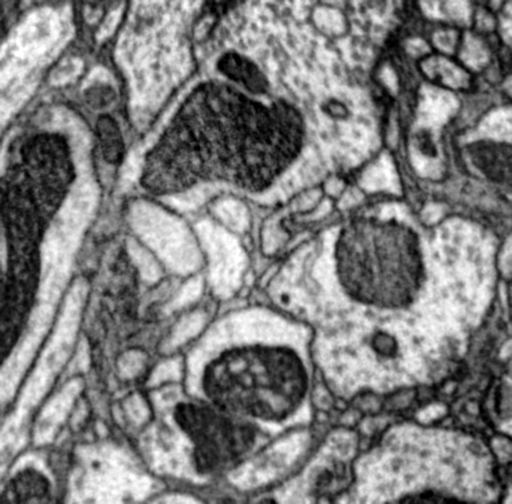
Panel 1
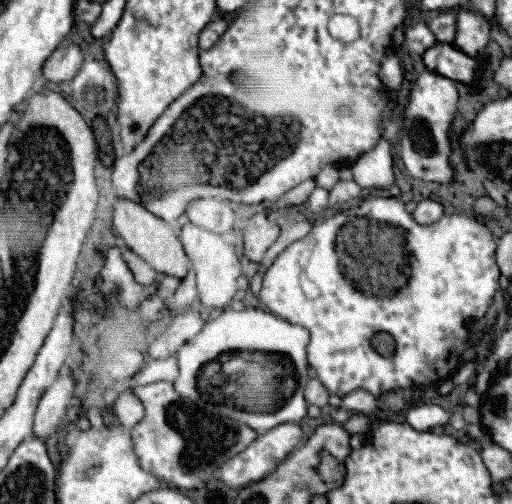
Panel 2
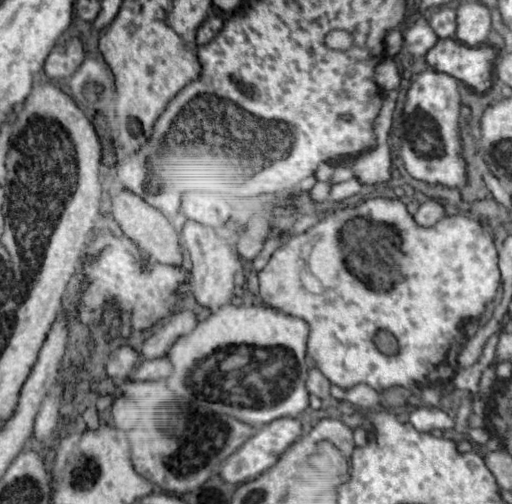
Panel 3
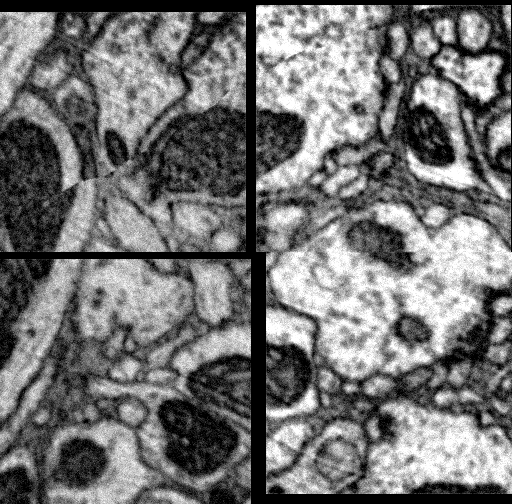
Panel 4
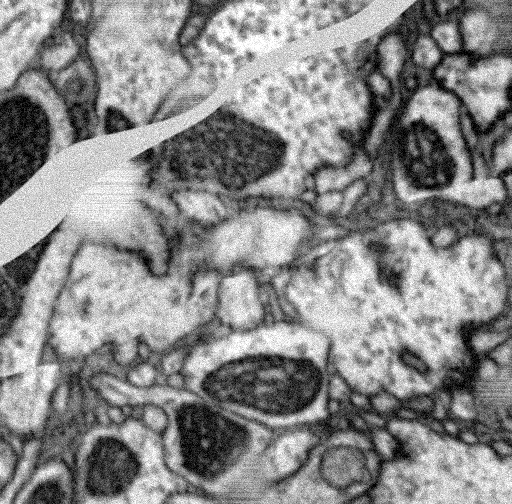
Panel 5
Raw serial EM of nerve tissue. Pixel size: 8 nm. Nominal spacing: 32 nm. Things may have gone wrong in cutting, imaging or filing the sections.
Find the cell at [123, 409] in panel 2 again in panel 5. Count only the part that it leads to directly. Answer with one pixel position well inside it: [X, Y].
[156, 419]

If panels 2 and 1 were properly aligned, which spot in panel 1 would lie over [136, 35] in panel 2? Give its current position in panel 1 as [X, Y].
[138, 33]

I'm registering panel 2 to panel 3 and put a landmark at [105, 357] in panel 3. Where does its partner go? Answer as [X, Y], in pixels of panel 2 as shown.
[107, 361]

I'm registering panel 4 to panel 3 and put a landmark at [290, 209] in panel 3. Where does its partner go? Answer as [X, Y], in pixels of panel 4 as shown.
[293, 214]

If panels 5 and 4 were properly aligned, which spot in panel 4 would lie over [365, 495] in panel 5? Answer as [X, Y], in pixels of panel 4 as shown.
[355, 484]

